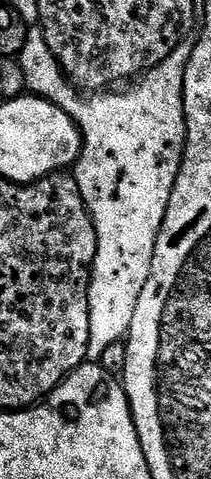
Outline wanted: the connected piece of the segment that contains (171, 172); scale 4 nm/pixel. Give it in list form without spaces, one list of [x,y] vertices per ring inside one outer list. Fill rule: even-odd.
[[[39,25],[29,27],[29,36],[23,45],[19,56],[19,66],[21,75],[25,78],[26,88],[39,99],[46,99],[48,103],[54,103],[59,109],[63,109],[77,123],[77,128],[81,130],[82,144],[81,155],[77,158],[75,164],[75,174],[77,184],[83,193],[83,201],[89,206],[89,216],[93,219],[93,224],[97,226],[97,256],[93,262],[93,273],[89,276],[89,308],[91,309],[91,341],[89,346],[94,356],[101,355],[108,349],[112,343],[117,343],[125,334],[130,334],[135,309],[139,305],[139,297],[147,285],[147,277],[151,277],[153,268],[153,258],[155,257],[155,245],[163,225],[163,217],[167,213],[167,205],[171,201],[171,193],[175,189],[177,174],[181,168],[185,157],[185,138],[187,137],[187,112],[185,109],[185,71],[189,68],[189,58],[193,52],[193,43],[186,41],[180,43],[168,57],[159,65],[155,65],[151,70],[146,71],[140,76],[139,82],[130,91],[121,91],[125,89],[106,89],[100,93],[83,93],[80,87],[74,85],[72,79],[65,74],[60,61],[51,53],[51,45],[47,45],[45,30]]]

